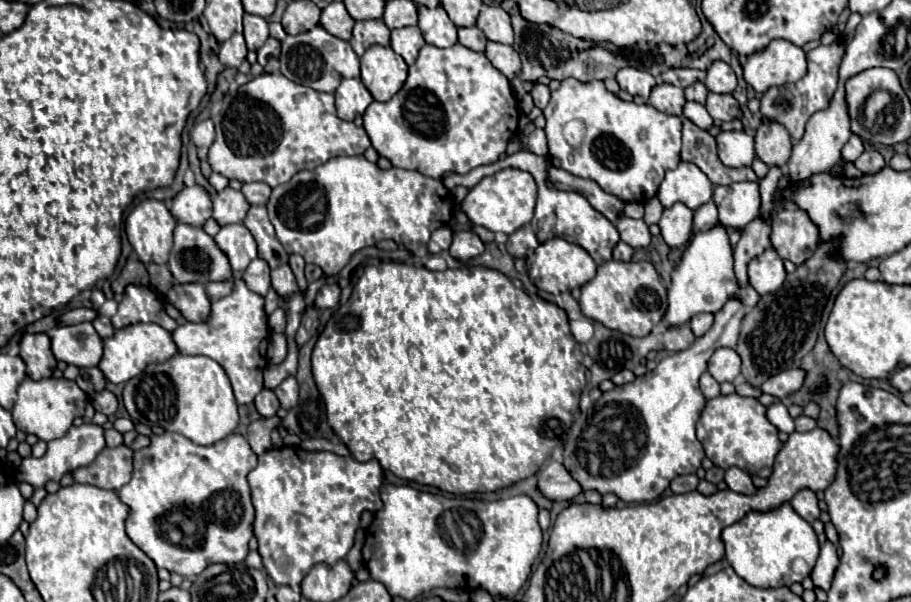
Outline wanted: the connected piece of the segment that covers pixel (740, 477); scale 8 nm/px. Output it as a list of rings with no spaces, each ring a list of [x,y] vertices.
[[[728,468],[724,480],[732,492],[738,492],[738,494],[754,494],[756,492],[756,486],[752,484],[750,476],[740,468]]]

